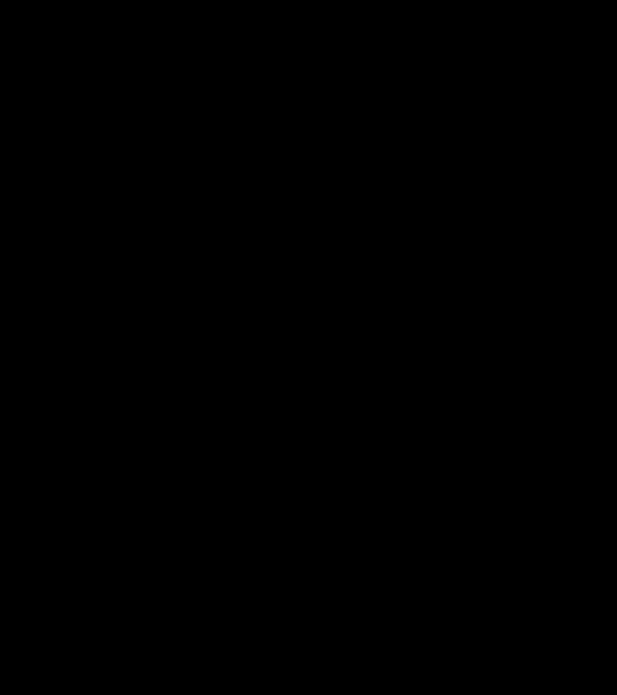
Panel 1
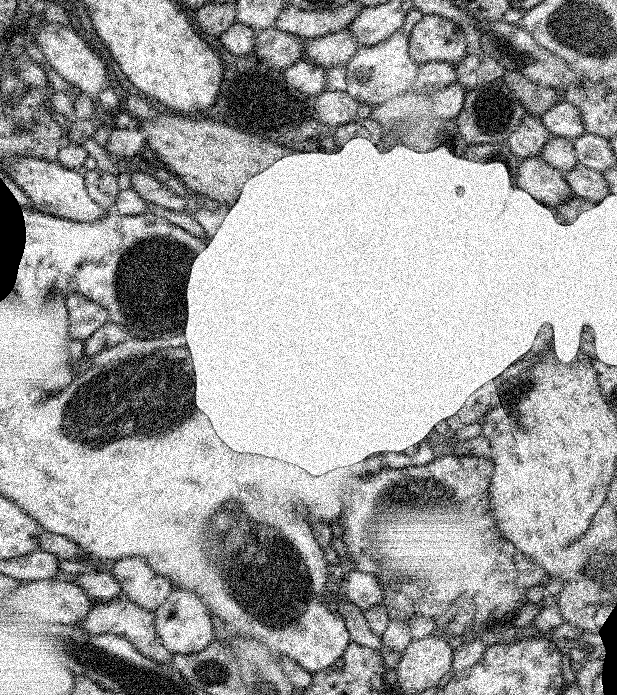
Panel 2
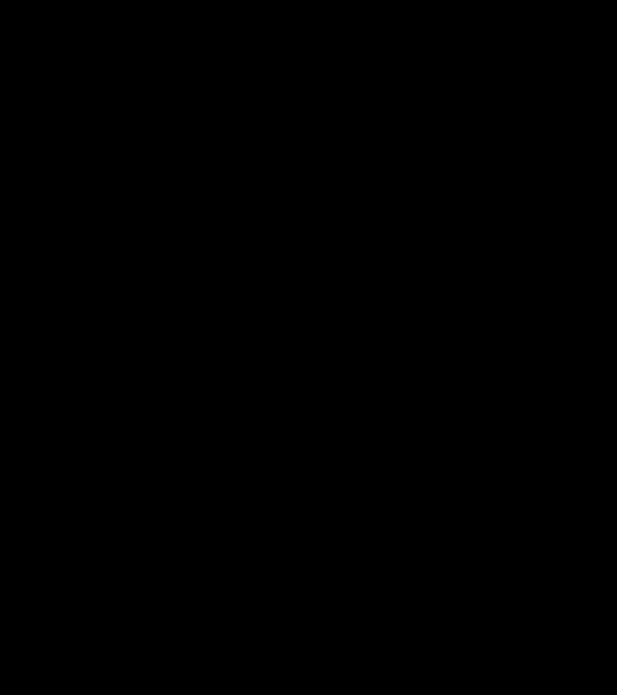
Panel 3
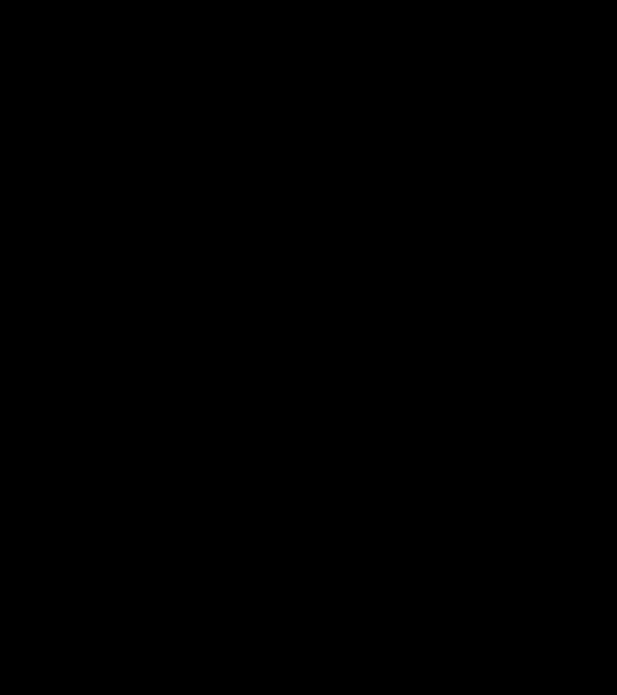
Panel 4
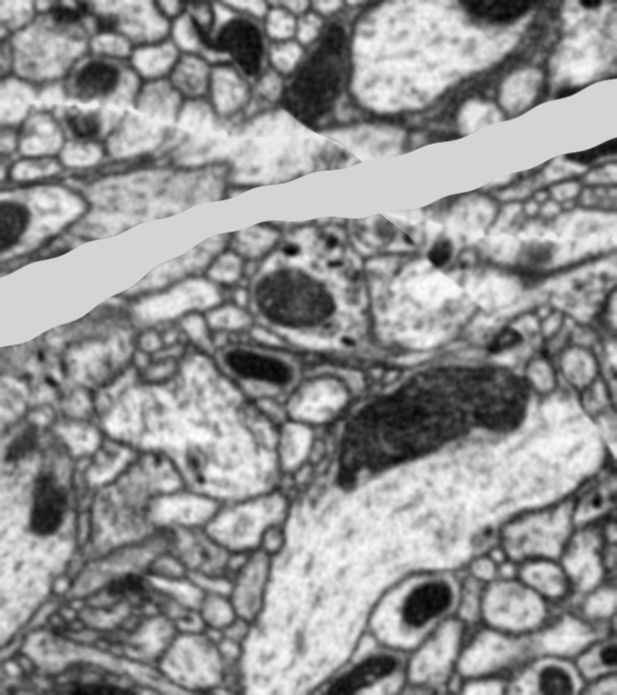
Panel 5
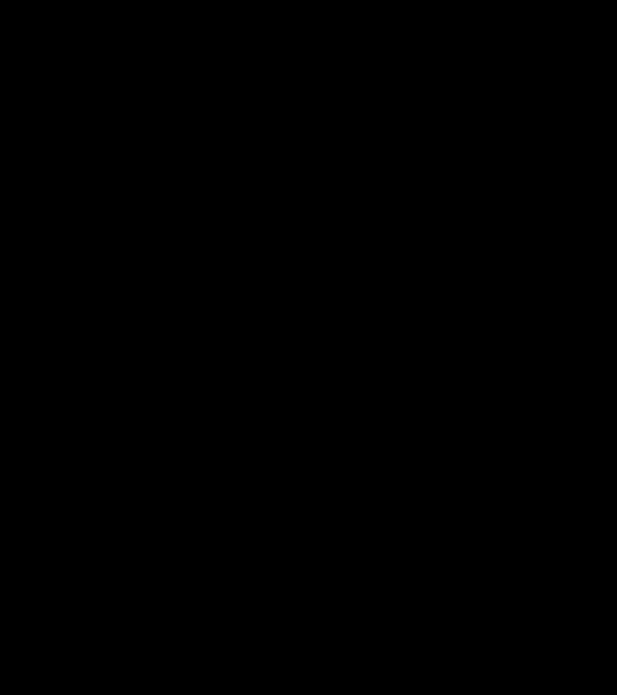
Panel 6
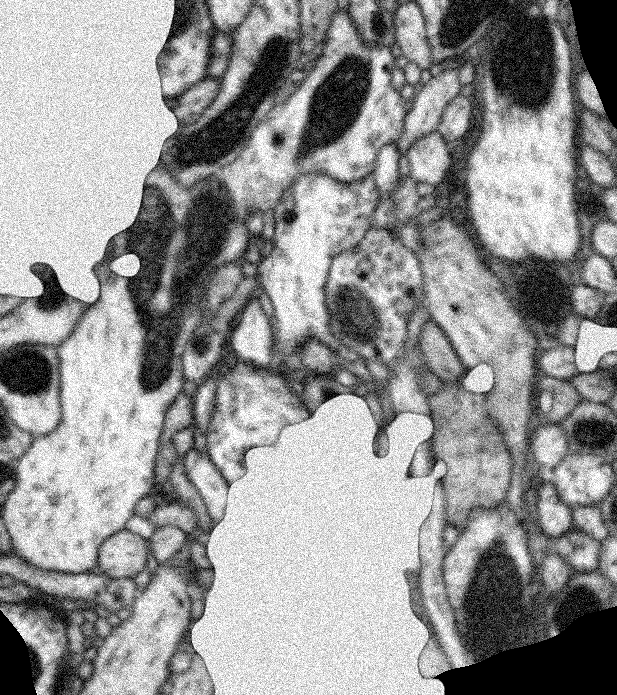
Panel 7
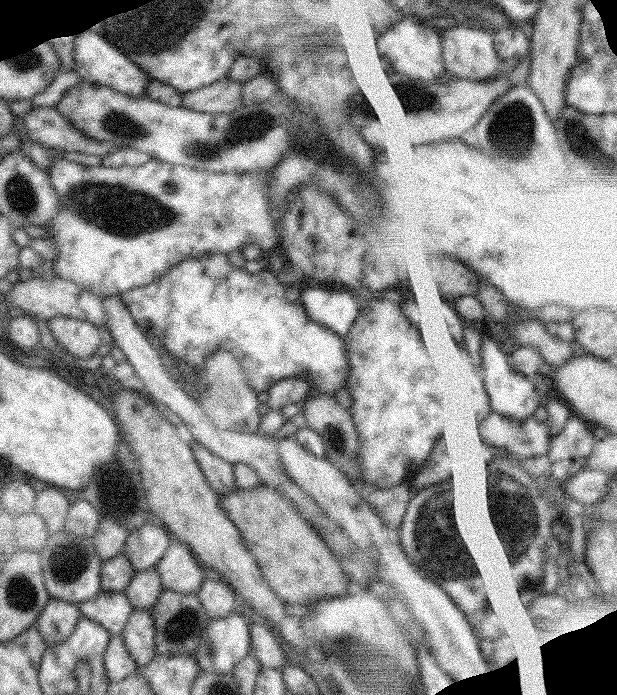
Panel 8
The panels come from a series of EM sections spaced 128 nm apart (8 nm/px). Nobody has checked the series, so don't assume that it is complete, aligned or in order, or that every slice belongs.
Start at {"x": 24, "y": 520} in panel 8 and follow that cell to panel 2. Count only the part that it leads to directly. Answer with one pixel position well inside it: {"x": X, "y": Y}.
{"x": 332, "y": 50}

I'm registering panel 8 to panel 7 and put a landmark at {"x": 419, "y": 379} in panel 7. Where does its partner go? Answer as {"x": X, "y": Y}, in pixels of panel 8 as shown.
{"x": 244, "y": 458}

